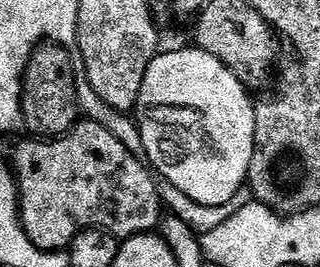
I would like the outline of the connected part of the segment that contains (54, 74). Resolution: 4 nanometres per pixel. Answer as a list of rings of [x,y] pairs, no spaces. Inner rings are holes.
[[[50,41],[36,47],[23,74],[23,127],[31,130],[32,136],[48,141],[67,134],[81,119],[78,82],[72,52]]]

